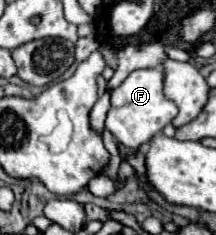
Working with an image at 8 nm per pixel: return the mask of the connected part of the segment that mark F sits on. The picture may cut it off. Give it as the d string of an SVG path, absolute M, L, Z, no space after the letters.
M146 68L134 70L114 92L112 92L112 106L106 116L106 130L126 148L138 148L148 142L154 134L158 134L172 118L178 114L176 104L168 102L162 94L162 80L164 72L160 68Z

